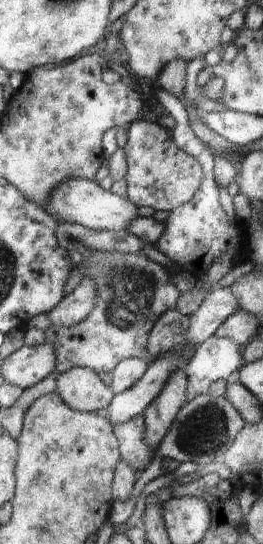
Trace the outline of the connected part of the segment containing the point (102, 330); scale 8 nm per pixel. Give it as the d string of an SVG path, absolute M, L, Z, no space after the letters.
M75 252L73 262L74 267L79 266L83 279L91 279L96 284L96 299L92 311L85 320L72 327L56 328L53 339L57 345L57 370L64 373L73 367L87 367L96 371L100 378L110 386L113 369L121 361L129 357L142 357L146 361L150 360L146 347L149 331L163 313L176 308L180 292L173 284L172 272L141 253L94 252L91 256L83 256Z

